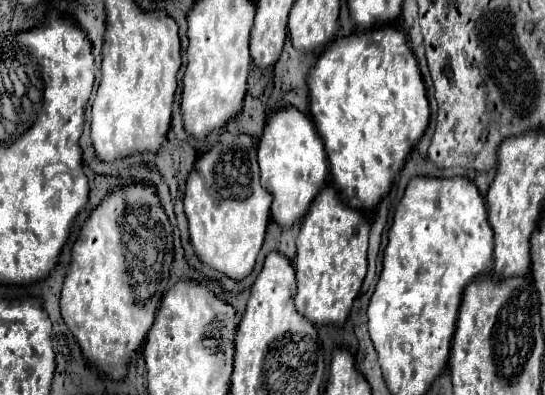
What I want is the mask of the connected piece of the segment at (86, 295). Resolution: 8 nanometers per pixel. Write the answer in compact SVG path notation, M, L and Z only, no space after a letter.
M137 185L133 189L109 193L83 223L81 235L77 237L77 243L71 251L71 263L61 291L61 315L69 331L79 341L85 359L97 369L103 369L103 375L111 379L123 379L127 375L129 361L145 341L155 321L161 297L167 291L171 261L171 223L159 203L159 197L155 195L155 189L149 185Z

